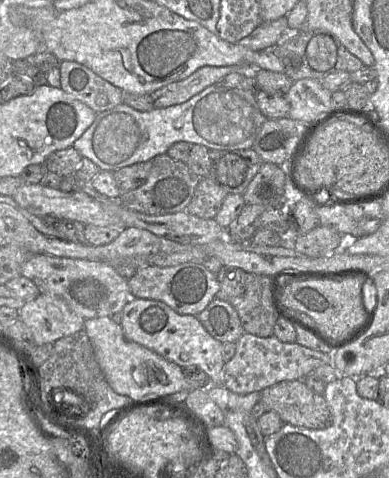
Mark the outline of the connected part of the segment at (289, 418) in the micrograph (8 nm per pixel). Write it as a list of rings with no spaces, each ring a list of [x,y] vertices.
[[[301,380],[282,381],[267,387],[261,391],[260,400],[266,404],[267,410],[275,411],[285,424],[307,429],[320,430],[328,427],[332,422],[332,414],[324,395],[320,395],[312,391]]]

